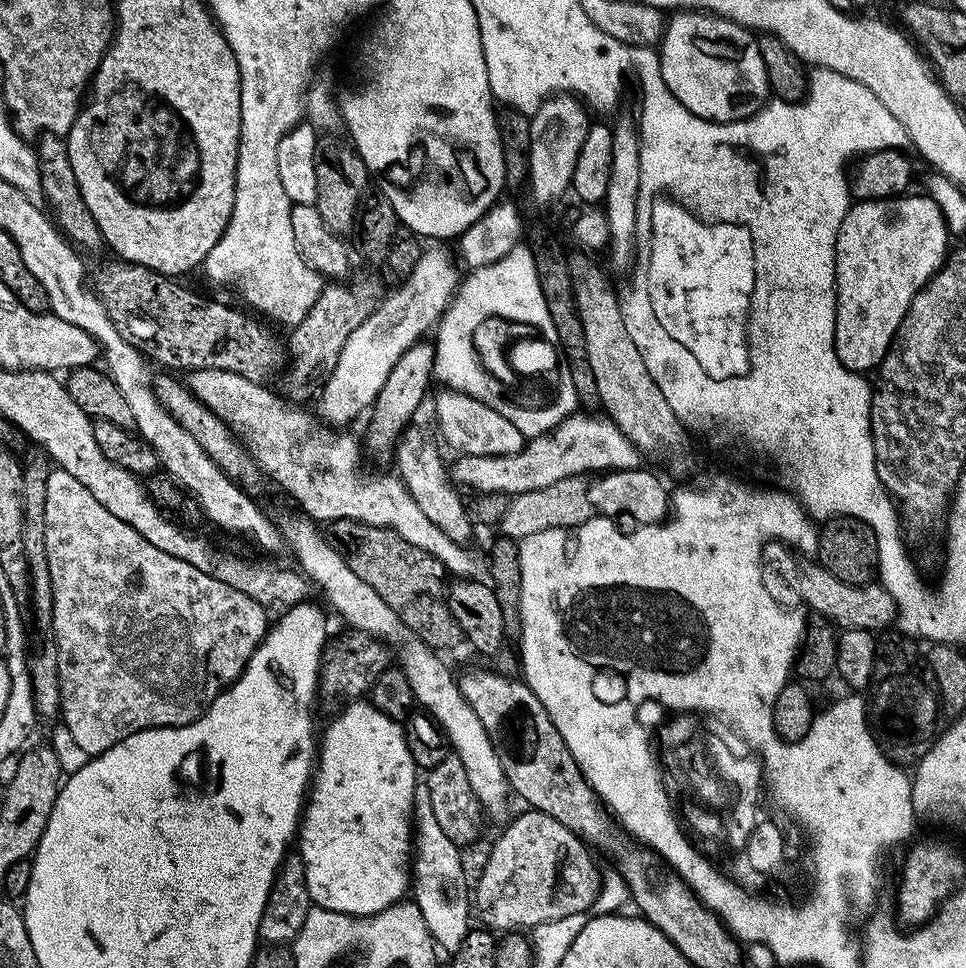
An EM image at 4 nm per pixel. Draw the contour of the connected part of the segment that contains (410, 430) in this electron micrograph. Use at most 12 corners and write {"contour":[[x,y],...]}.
{"contour":[[404,429],[394,457],[418,510],[454,542],[474,525],[437,441]]}

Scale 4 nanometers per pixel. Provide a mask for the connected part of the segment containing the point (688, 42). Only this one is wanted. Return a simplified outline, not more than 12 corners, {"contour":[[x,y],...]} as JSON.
{"contour":[[673,11],[662,78],[690,114],[745,120],[769,99],[752,29]]}

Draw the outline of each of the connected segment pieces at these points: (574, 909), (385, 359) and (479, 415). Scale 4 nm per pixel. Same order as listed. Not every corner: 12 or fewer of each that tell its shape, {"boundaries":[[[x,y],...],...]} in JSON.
{"boundaries":[[[550,814],[503,825],[474,908],[506,934],[590,910],[602,872]],[[447,247],[346,338],[318,392],[325,425],[367,413],[439,325],[462,276]],[[445,390],[439,439],[461,456],[505,456],[526,437],[498,410]]]}

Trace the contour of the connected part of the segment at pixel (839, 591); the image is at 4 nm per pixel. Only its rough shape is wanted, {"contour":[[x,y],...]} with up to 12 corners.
{"contour":[[769,542],[760,573],[774,602],[801,604],[840,630],[893,627],[879,582],[834,578],[786,544]]}

